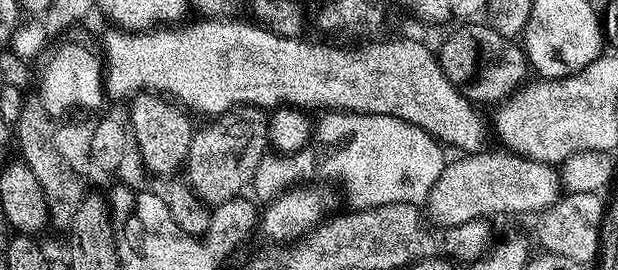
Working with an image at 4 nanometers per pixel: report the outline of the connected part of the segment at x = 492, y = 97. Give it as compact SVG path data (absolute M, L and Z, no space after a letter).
M464 23L452 29L454 31L438 47L440 66L447 79L475 104L498 103L523 84L530 64L519 44L514 45L513 40L486 23L475 23Z

